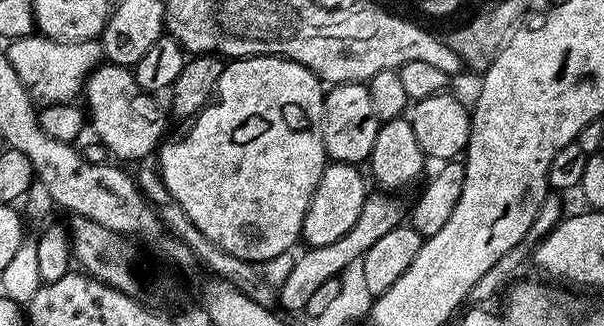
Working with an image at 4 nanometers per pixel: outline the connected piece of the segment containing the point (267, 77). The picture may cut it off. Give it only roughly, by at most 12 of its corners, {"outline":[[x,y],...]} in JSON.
{"outline":[[232,59],[157,152],[189,221],[256,265],[300,242],[325,87]]}

